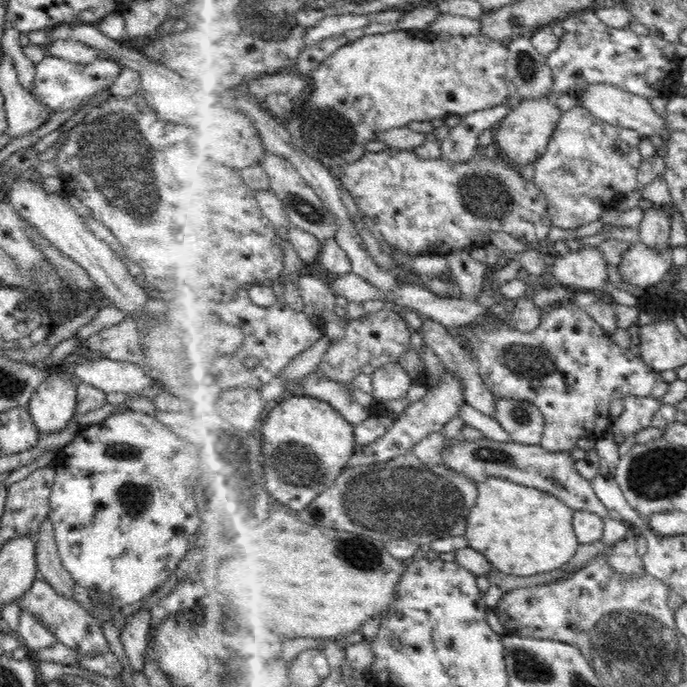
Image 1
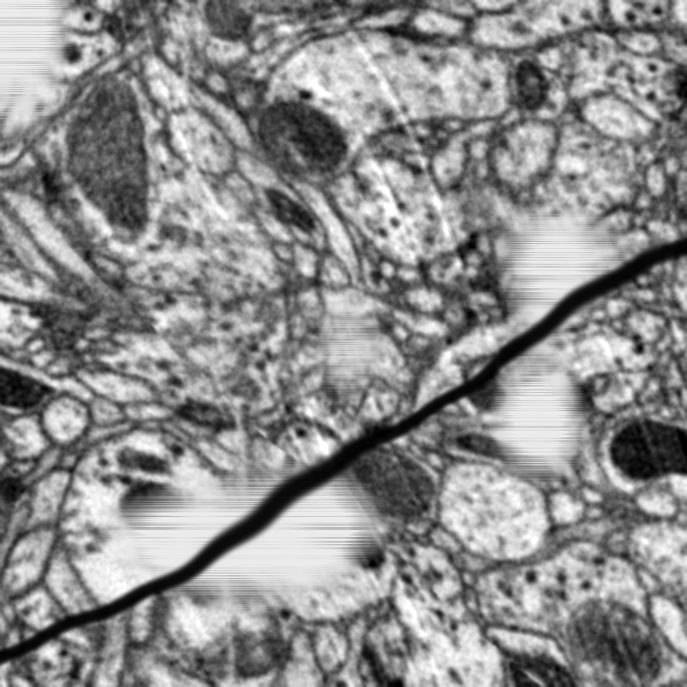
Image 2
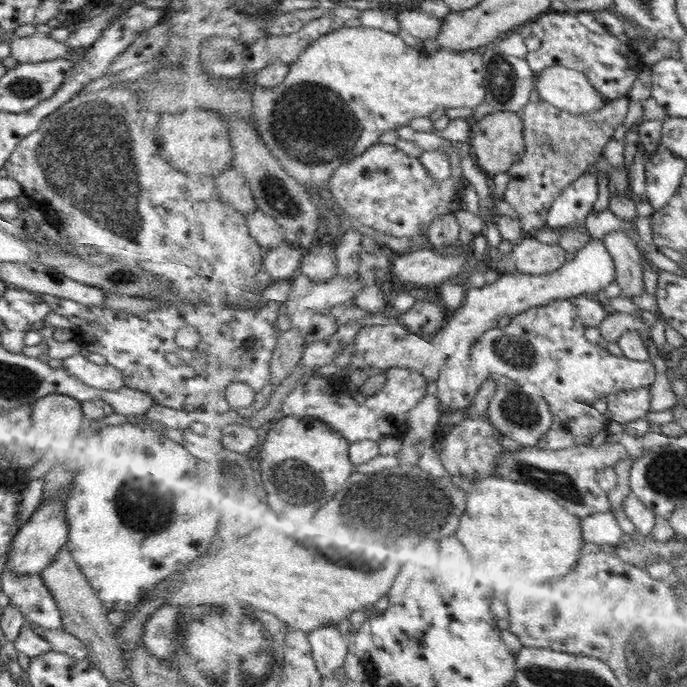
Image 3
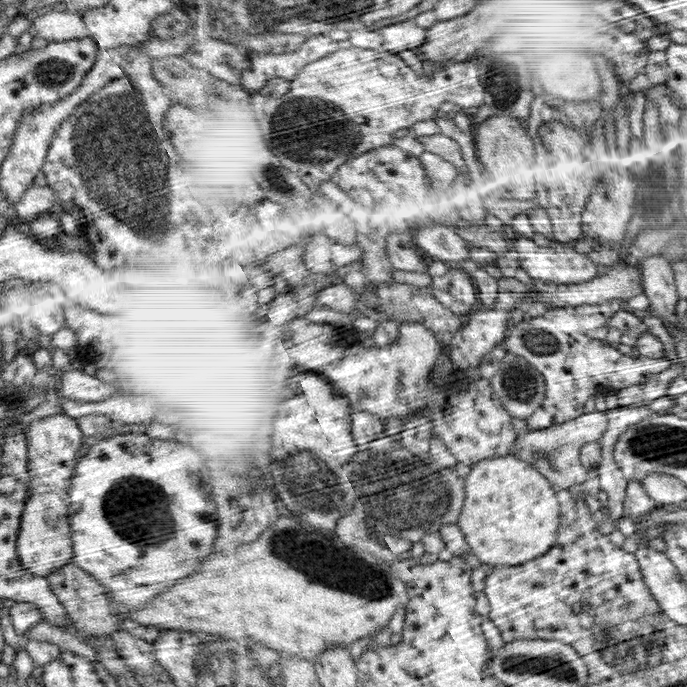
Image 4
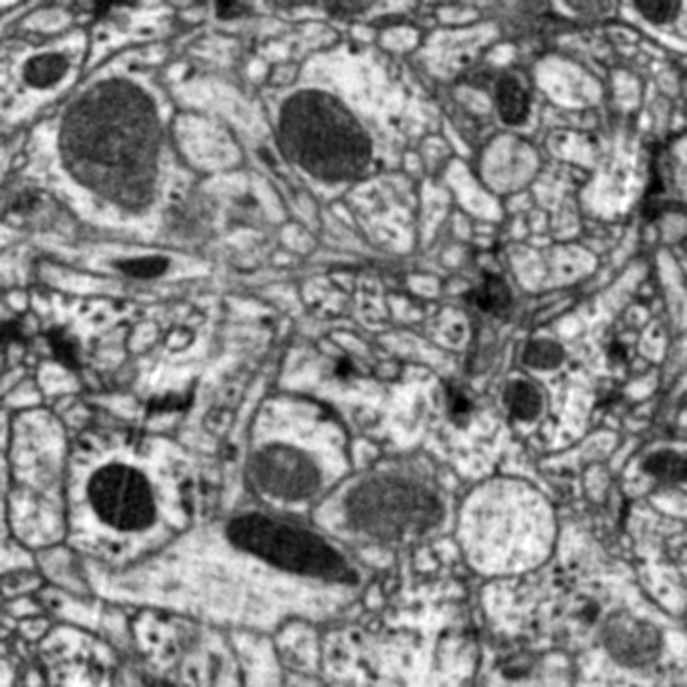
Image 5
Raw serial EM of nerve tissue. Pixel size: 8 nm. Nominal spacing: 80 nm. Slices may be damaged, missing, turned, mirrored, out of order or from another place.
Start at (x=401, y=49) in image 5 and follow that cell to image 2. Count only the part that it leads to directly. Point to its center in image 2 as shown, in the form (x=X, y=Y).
(x=431, y=22)

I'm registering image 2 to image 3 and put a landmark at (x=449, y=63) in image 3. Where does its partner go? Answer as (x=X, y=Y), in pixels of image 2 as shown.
(x=465, y=65)

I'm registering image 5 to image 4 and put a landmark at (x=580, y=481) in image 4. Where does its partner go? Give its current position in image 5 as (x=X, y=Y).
(x=585, y=500)

